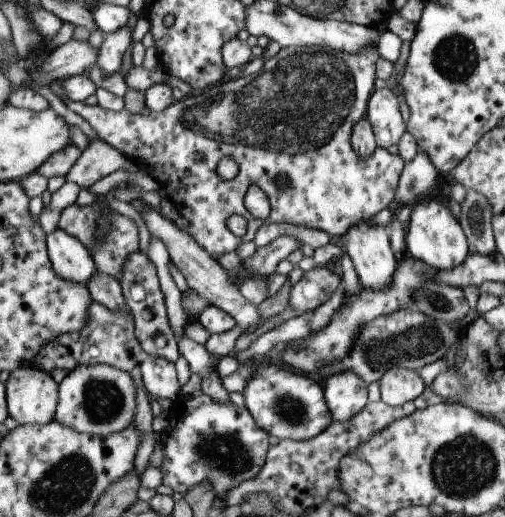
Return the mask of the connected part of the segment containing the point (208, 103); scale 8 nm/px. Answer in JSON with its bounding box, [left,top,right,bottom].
[47,43,403,260]

